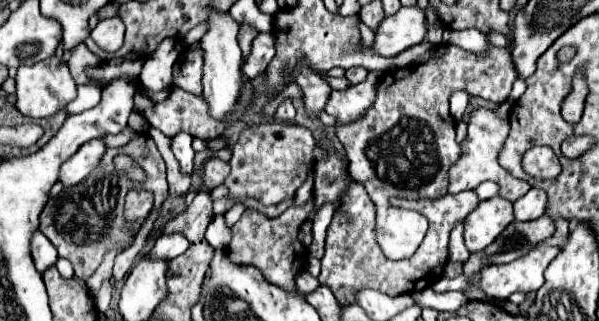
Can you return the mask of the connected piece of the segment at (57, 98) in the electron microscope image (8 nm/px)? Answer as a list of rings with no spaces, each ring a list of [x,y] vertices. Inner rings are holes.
[[[49,57],[41,63],[33,63],[33,65],[23,65],[17,71],[17,109],[23,115],[29,115],[33,119],[43,119],[43,117],[51,117],[53,113],[57,113],[59,109],[63,109],[69,101],[75,99],[77,95],[77,85],[69,73],[69,65],[65,61],[61,61],[59,57]]]

